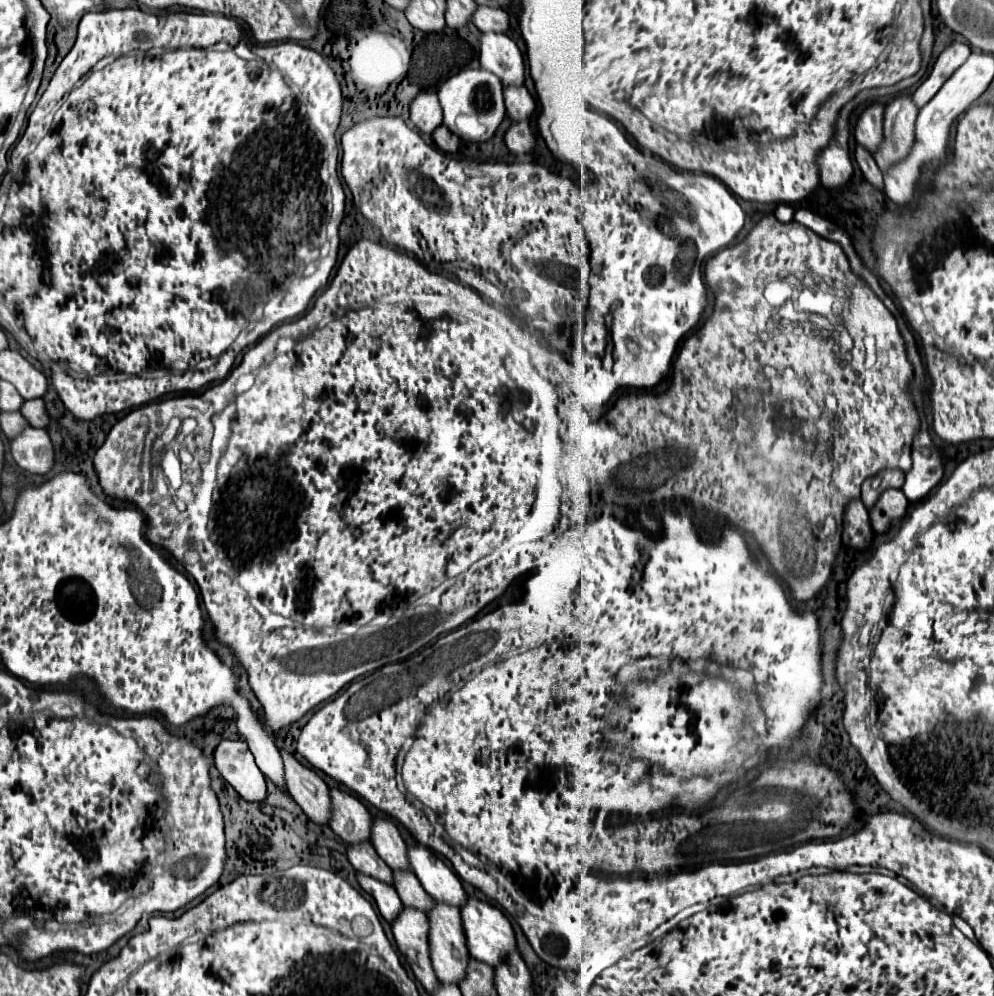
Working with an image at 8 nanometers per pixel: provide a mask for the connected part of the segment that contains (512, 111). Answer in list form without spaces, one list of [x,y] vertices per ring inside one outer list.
[[[524,85],[516,87],[516,89],[504,87],[504,101],[506,101],[508,117],[512,121],[526,121],[526,119],[532,117],[534,109],[536,109],[534,99],[532,99],[532,95],[528,93],[528,89]]]

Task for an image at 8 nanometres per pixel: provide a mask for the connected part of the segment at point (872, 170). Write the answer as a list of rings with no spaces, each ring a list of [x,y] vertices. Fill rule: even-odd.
[[[856,147],[856,153],[854,153],[854,157],[856,157],[856,161],[858,161],[858,165],[860,165],[860,169],[862,169],[862,173],[864,173],[864,177],[866,177],[866,181],[868,183],[872,183],[876,189],[884,189],[884,181],[882,181],[882,171],[878,169],[878,165],[876,165],[876,161],[874,161],[874,157],[864,149],[864,147]]]

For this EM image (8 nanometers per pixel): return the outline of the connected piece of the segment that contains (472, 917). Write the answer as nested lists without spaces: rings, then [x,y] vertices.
[[[468,899],[462,907],[462,921],[474,959],[496,967],[516,951],[514,929],[500,909],[478,899]]]

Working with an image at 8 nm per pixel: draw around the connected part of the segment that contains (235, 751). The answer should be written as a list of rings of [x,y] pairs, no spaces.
[[[222,741],[214,751],[214,763],[242,799],[254,803],[266,799],[266,777],[254,763],[246,741]]]

